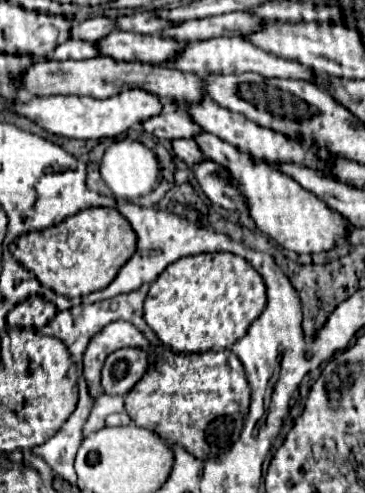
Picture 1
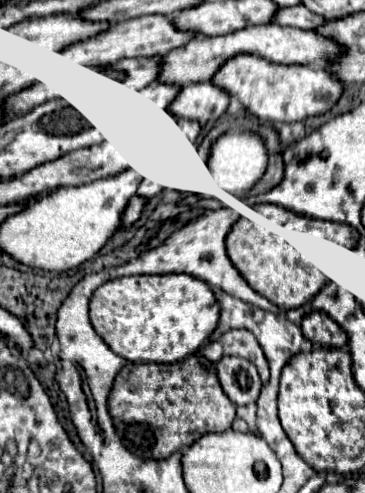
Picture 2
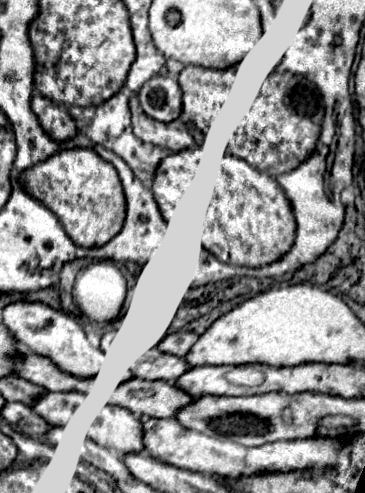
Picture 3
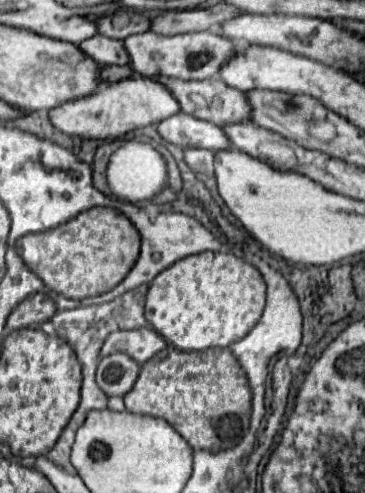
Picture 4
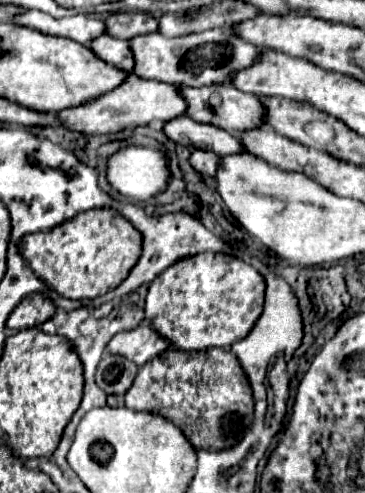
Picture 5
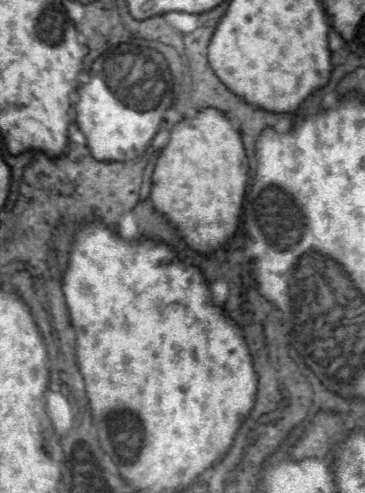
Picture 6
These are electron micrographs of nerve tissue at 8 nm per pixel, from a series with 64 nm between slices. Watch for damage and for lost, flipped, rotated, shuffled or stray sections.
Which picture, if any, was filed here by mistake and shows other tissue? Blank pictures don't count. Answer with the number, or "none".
6

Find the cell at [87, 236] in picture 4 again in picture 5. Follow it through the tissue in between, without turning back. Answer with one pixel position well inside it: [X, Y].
[89, 255]

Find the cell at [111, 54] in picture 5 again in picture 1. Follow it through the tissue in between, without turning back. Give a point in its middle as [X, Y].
[74, 49]

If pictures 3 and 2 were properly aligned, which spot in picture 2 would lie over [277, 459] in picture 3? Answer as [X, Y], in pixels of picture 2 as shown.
[20, 100]

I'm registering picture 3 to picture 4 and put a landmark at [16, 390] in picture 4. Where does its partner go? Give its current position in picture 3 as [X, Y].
[65, 39]

